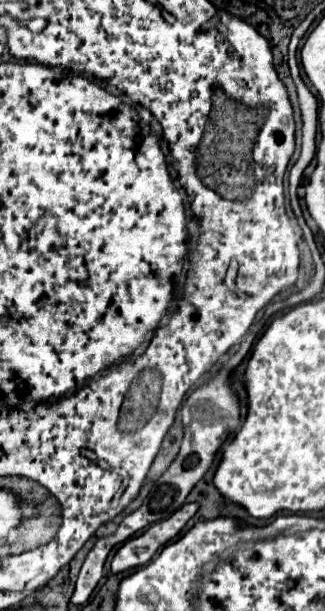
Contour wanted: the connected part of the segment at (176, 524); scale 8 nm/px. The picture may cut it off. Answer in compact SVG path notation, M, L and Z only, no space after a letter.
M188 503L182 509L178 509L172 517L168 517L166 521L154 523L144 533L128 539L116 551L116 555L112 559L112 573L116 575L116 573L128 571L128 569L146 565L160 547L164 547L170 539L174 539L184 529L188 519L196 511L198 511L198 503Z

